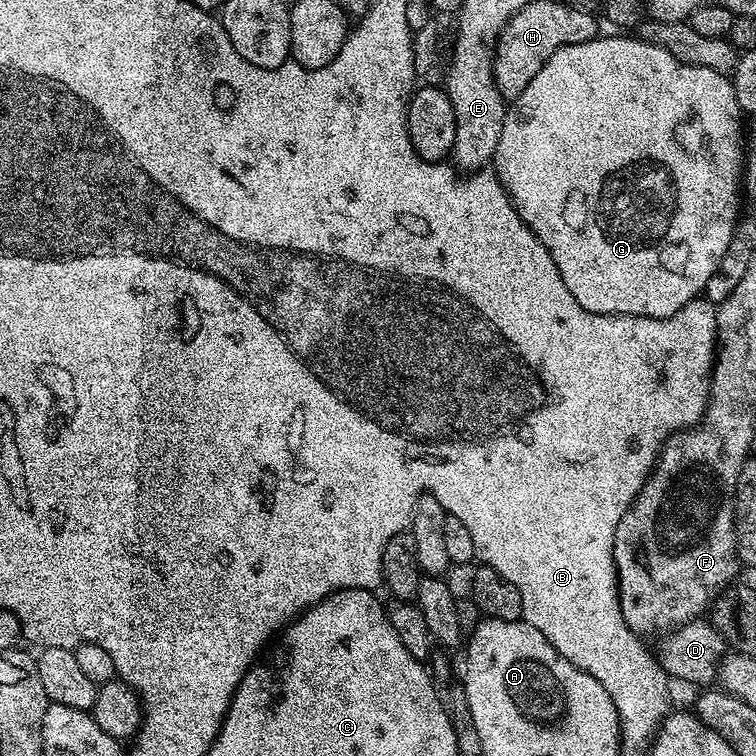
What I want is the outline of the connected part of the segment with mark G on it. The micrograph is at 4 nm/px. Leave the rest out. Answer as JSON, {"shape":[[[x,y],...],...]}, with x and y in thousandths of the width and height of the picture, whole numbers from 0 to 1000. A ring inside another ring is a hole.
{"shape":[[[831,45],[815,46],[820,48],[795,46],[769,58],[746,58],[728,71],[717,93],[701,103],[696,119],[671,139],[664,183],[659,183],[653,208],[653,226],[690,294],[696,294],[712,320],[722,325],[728,341],[733,341],[733,352],[738,352],[749,384],[759,389],[759,399],[765,399],[770,410],[792,418],[858,418],[874,423],[897,415],[902,405],[930,388],[934,373],[939,373],[950,357],[955,336],[960,336],[960,325],[966,325],[974,307],[981,280],[981,224],[987,217],[981,200],[981,149],[964,102],[938,90],[897,82],[892,71],[853,53],[835,53]]]}

